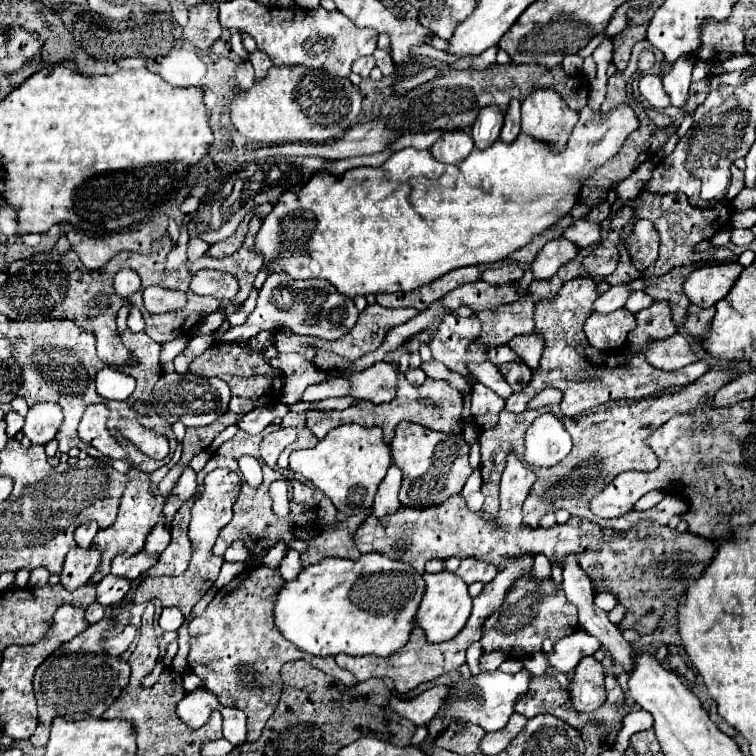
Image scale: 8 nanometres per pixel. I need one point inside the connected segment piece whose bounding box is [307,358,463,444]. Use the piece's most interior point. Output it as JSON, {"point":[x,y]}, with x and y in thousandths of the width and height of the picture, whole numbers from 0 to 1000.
{"point":[585,545]}

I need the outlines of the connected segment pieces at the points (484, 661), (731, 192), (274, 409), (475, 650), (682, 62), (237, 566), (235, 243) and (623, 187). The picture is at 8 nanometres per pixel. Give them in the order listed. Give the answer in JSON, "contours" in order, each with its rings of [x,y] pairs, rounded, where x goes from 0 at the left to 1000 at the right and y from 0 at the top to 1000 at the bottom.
{"contours":[[[[647,862],[647,865],[639,865],[639,868],[636,868],[634,884],[636,884],[636,889],[657,886],[665,873],[671,873],[671,865],[665,865],[665,862]]],[[[967,220],[967,241],[964,241],[964,246],[962,246],[962,257],[959,257],[959,262],[962,262],[962,265],[970,265],[983,249],[985,249],[983,228],[980,228],[978,222]]],[[[373,532],[364,536],[345,537],[332,542],[329,548],[324,548],[321,553],[316,553],[312,558],[319,569],[329,571],[329,574],[343,574],[348,566],[353,566],[364,553],[374,553],[384,544],[382,538]]],[[[628,849],[628,852],[623,852],[623,854],[618,857],[618,881],[623,884],[626,892],[634,886],[634,884],[631,884],[631,873],[634,873],[636,865],[639,865],[639,857],[636,857],[634,849]]],[[[899,74],[893,81],[893,85],[888,87],[888,93],[874,103],[877,119],[888,130],[888,138],[893,138],[898,143],[909,132],[909,122],[911,122],[918,85],[919,82],[914,74]]],[[[298,743],[292,751],[292,759],[284,770],[284,778],[295,778],[298,772],[303,772],[311,762],[316,762],[324,754],[324,743]]],[[[316,296],[316,302],[311,304],[308,312],[303,312],[303,315],[298,315],[298,317],[282,323],[282,325],[274,331],[274,336],[279,336],[282,341],[306,339],[308,333],[313,333],[313,331],[319,328],[319,320],[321,320],[324,310],[327,310],[327,296]]],[[[861,212],[851,214],[851,220],[845,220],[845,225],[840,225],[832,235],[827,235],[824,241],[816,243],[816,259],[821,265],[837,265],[837,262],[843,262],[853,251],[864,222],[866,222],[866,217]]]]}

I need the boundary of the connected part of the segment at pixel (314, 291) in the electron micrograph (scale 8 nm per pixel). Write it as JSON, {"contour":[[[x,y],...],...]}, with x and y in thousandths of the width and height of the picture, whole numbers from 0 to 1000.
{"contour":[[[364,360],[358,362],[351,376],[343,384],[340,405],[337,410],[327,418],[324,429],[319,431],[306,431],[298,442],[292,442],[292,452],[313,452],[321,455],[332,444],[340,444],[348,437],[361,437],[369,431],[380,431],[390,442],[406,442],[406,444],[419,444],[427,450],[443,450],[459,442],[470,426],[472,426],[472,407],[464,394],[456,389],[448,389],[443,378],[433,370],[390,370],[382,362]]]}

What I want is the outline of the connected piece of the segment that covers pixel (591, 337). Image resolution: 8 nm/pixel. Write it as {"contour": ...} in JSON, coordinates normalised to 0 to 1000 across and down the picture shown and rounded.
{"contour":[[[827,407],[808,415],[782,415],[774,426],[774,442],[779,455],[798,466],[821,460],[837,434],[840,418]]]}

